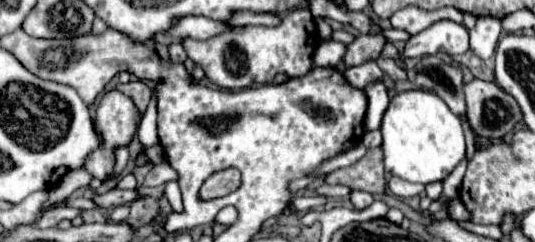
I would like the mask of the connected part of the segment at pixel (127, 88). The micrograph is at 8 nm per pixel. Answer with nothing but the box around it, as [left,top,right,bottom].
[117,79,151,113]

